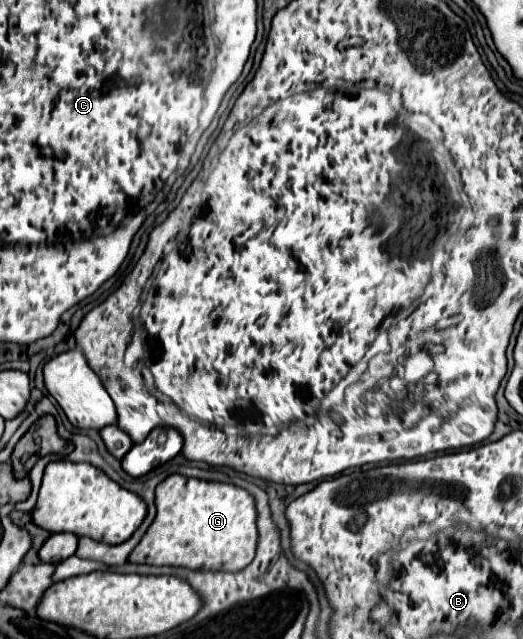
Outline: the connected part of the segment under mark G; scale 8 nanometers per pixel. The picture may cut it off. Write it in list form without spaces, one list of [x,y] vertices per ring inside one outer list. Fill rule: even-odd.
[[[174,474],[156,486],[156,518],[128,556],[128,562],[240,572],[254,560],[256,542],[256,508],[246,490]]]

